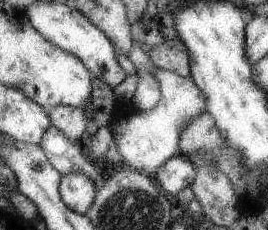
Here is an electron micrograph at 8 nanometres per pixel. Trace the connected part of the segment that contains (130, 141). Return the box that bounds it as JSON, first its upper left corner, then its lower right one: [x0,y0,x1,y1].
[109,68,207,176]

